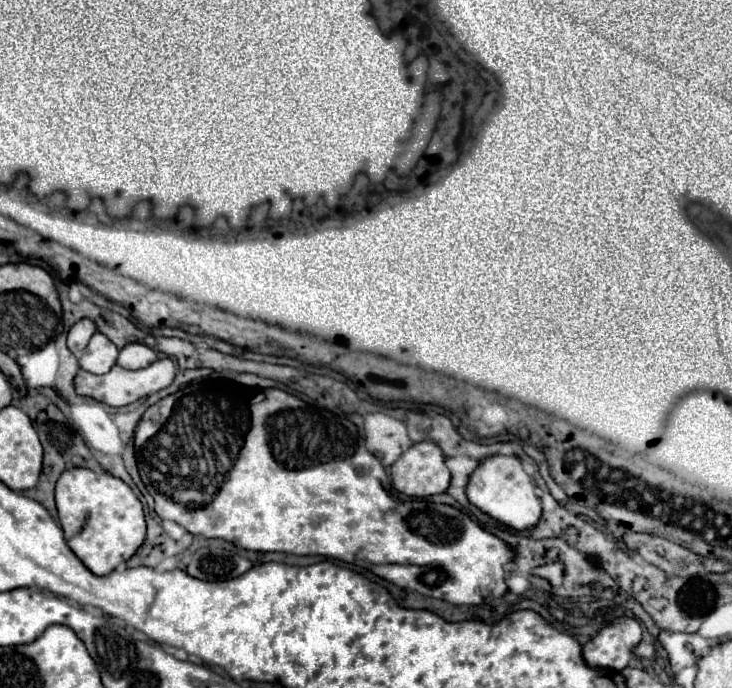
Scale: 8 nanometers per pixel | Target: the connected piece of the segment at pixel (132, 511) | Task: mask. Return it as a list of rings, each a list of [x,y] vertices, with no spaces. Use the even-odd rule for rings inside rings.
[[[79,467],[61,473],[55,501],[67,545],[95,575],[109,575],[121,567],[145,541],[145,513],[141,501],[129,485],[109,473],[97,475]]]

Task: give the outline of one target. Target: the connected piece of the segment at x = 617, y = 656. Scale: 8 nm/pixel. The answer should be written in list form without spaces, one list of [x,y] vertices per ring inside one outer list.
[[[621,617],[595,635],[585,647],[583,657],[591,667],[621,671],[629,665],[631,649],[641,641],[641,625],[635,619]]]

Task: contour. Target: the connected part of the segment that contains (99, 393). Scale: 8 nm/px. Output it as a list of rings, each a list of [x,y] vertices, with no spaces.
[[[159,359],[151,367],[145,367],[145,369],[139,369],[139,371],[127,371],[127,369],[119,367],[119,365],[115,365],[105,375],[93,375],[93,373],[87,373],[87,371],[79,369],[75,379],[73,379],[73,385],[75,385],[77,395],[91,397],[91,399],[95,399],[95,401],[99,401],[103,405],[109,405],[109,407],[125,407],[129,403],[135,403],[141,397],[147,397],[147,395],[151,395],[155,391],[165,389],[167,385],[171,385],[173,379],[175,379],[173,361],[171,359]]]

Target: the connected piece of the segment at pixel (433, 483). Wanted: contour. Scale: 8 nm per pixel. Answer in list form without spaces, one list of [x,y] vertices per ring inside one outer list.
[[[421,441],[411,445],[391,465],[391,481],[399,493],[429,497],[447,491],[451,473],[445,465],[443,451],[431,441]]]

